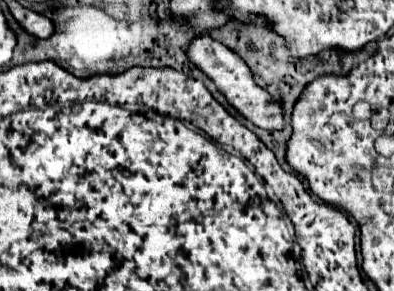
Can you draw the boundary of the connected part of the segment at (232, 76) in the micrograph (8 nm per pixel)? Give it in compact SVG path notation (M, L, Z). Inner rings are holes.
M206 35L206 37L198 37L198 39L192 41L192 45L190 45L190 61L198 69L202 69L216 83L216 87L226 95L230 105L236 107L236 111L240 115L244 115L250 123L254 123L260 129L268 129L268 131L284 129L284 117L282 117L280 103L274 101L268 91L260 89L252 81L250 69L244 65L244 61L234 51L230 51L222 43L214 41L210 35Z

